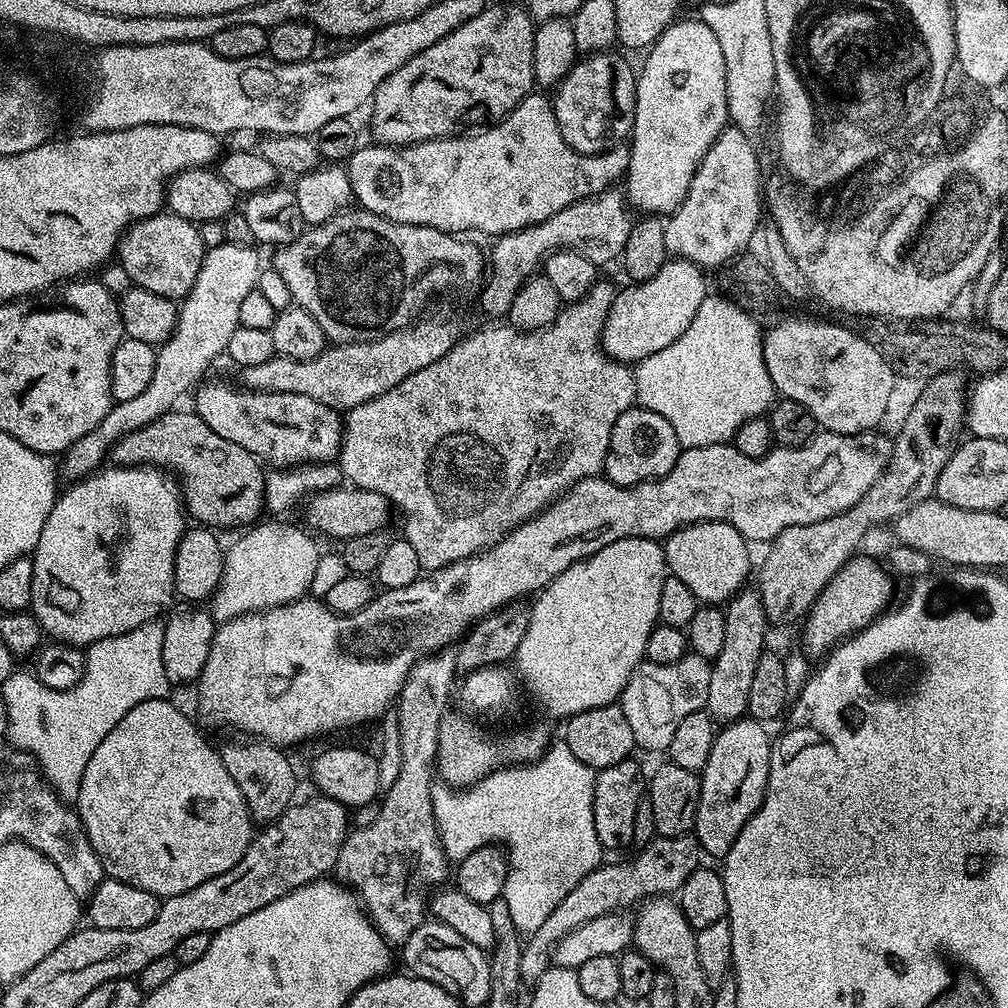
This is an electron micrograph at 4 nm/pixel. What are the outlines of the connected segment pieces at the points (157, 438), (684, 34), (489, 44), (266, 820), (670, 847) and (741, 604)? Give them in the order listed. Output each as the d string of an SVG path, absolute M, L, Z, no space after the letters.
M173 410L162 414L158 418L154 418L154 422L150 422L146 426L142 426L138 430L134 430L130 434L126 434L121 440L112 447L110 460L113 465L121 468L135 468L137 466L155 466L163 468L169 473L175 474L178 477L180 491L182 493L182 504L186 509L187 515L192 516L197 525L207 526L213 530L221 530L220 528L240 528L236 530L244 530L249 526L255 525L261 519L260 511L265 511L264 500L264 477L265 469L262 467L261 461L250 454L250 450L242 450L242 446L238 446L238 442L226 442L226 438L221 438L219 434L214 434L214 430L210 430L210 426L206 426L206 422L202 422L202 418L196 415L195 411L180 412L181 410Z
M699 18L692 20L677 19L668 25L664 32L652 47L647 49L644 65L638 68L636 78L636 113L634 114L634 122L632 123L632 134L630 137L630 166L626 173L626 199L633 209L637 208L640 214L671 214L675 212L676 207L684 201L686 194L690 190L690 182L694 178L694 174L698 170L698 166L702 162L702 158L706 154L706 150L710 150L710 146L718 138L718 134L729 123L728 119L728 103L726 102L726 62L722 58L722 46L718 46L718 38L714 38L714 34L710 31L710 26L703 24Z
M489 3L488 7L482 10L482 14L470 18L470 22L446 34L442 42L434 42L430 50L422 50L422 54L410 58L406 66L394 70L394 74L387 76L370 101L371 139L385 146L421 144L423 140L442 140L445 136L455 136L465 130L475 129L493 118L503 118L513 108L517 108L534 88L536 24L529 16L528 9L519 3L516 4Z
M236 738L219 745L218 751L226 774L234 778L238 790L242 790L244 806L249 817L257 820L257 825L267 826L280 819L287 808L292 807L296 796L296 772L288 761L283 747L259 738Z
M690 834L682 836L654 836L647 841L634 858L614 864L602 864L590 874L584 876L578 884L551 911L541 919L532 936L525 941L520 958L520 978L525 989L532 989L541 980L542 974L551 967L551 956L558 941L575 926L601 917L602 914L619 911L626 906L649 899L656 895L677 893L689 874L699 865L699 844Z
M741 590L728 601L724 608L726 618L726 643L712 664L710 674L710 694L706 711L713 721L731 722L739 720L747 713L750 686L754 683L754 670L758 666L758 658L766 651L764 635L770 629L768 615L760 601L759 591Z

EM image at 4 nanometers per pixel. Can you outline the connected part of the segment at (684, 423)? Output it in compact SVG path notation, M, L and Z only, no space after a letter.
M723 294L705 295L702 306L698 306L698 314L694 314L694 322L686 326L686 331L676 341L670 342L666 350L658 350L658 354L650 354L650 358L642 358L635 365L636 404L662 414L662 418L670 422L681 449L731 442L742 422L764 416L777 399L777 390L764 361L764 332L752 316L755 315L732 303Z

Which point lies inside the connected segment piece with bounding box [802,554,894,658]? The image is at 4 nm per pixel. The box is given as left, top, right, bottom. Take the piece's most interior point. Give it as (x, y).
(860, 592)

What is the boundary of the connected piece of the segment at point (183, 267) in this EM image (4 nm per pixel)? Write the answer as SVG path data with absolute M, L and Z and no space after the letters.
M161 210L133 224L120 237L118 263L130 274L135 287L179 301L194 286L194 278L198 278L198 270L202 270L205 251L199 227L193 221Z

